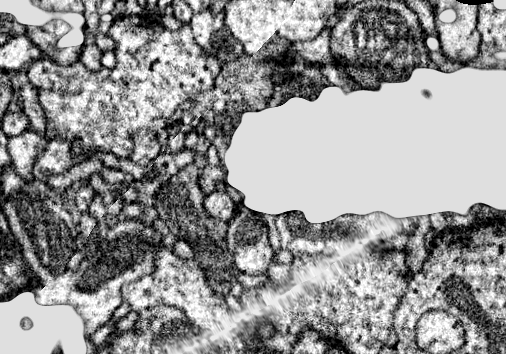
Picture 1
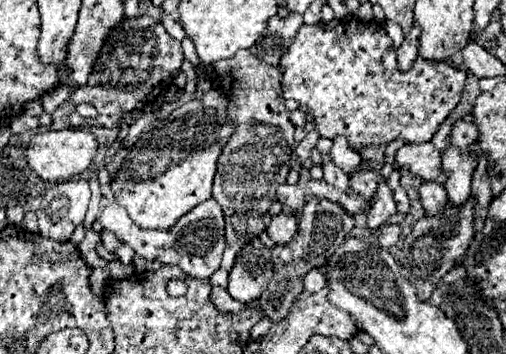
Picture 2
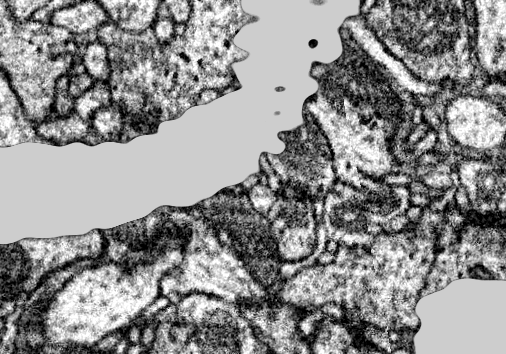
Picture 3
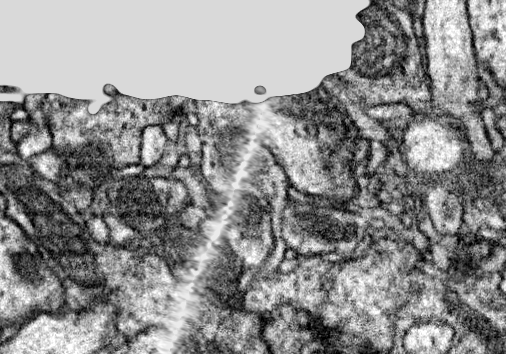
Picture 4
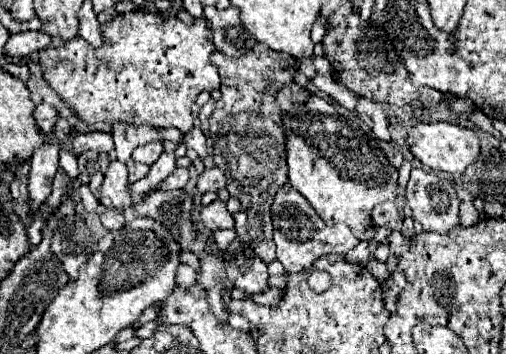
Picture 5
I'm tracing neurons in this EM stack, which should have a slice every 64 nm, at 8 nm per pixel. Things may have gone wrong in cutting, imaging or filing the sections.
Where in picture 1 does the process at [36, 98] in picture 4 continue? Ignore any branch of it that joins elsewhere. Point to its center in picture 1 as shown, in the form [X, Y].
[29, 97]

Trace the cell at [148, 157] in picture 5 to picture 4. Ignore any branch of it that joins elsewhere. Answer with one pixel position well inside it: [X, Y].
[154, 141]

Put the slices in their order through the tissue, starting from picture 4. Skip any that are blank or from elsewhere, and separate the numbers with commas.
4, 3, 1, 2, 5

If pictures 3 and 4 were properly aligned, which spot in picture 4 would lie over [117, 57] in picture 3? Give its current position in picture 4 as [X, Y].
[57, 100]

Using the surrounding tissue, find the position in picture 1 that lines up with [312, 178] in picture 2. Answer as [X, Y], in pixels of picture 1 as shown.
[193, 150]

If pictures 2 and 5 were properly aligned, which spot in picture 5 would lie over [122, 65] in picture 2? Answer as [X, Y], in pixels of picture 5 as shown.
[380, 59]

